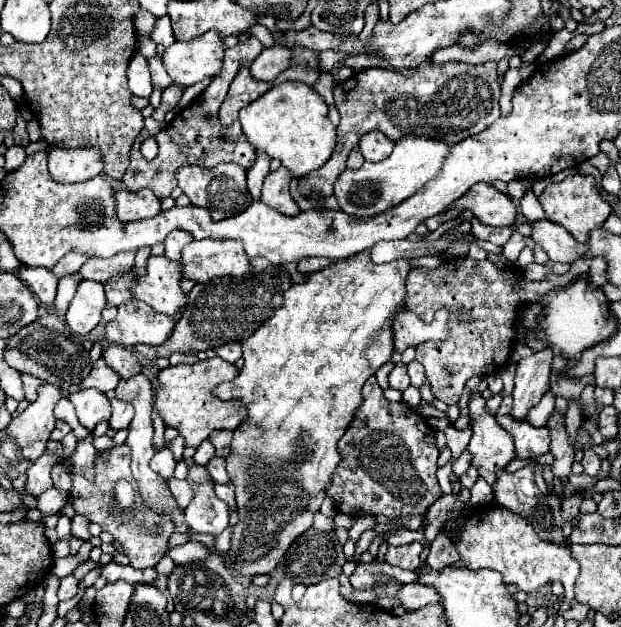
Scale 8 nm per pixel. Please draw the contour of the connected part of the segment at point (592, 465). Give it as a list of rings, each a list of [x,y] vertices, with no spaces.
[[[583,448],[583,460],[581,460],[581,464],[583,464],[583,468],[585,468],[585,474],[589,474],[589,476],[595,476],[597,472],[599,472],[599,466],[601,466],[601,460],[599,460],[599,456],[591,450],[591,448]]]

